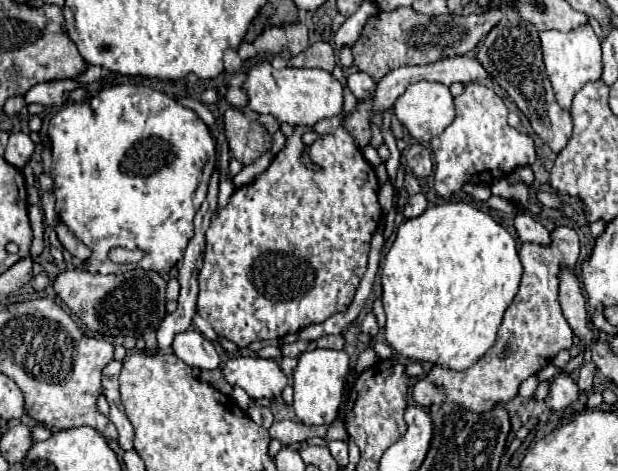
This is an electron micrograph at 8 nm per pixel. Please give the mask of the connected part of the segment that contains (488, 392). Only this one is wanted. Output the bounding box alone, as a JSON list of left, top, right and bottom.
[413,227,579,413]

